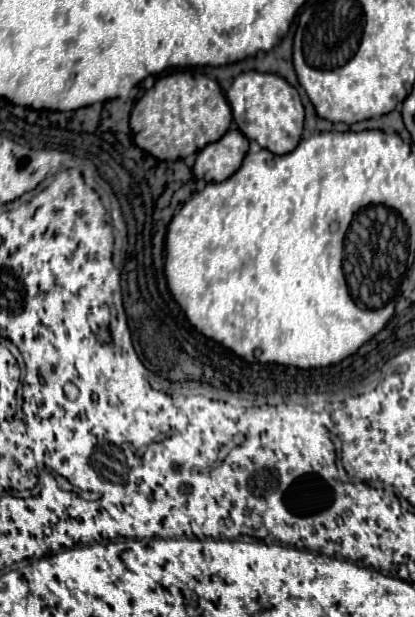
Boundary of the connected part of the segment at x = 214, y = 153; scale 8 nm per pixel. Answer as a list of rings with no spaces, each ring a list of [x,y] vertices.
[[[229,130],[221,140],[199,150],[193,176],[203,182],[225,182],[239,170],[247,150],[249,140],[239,130]]]

